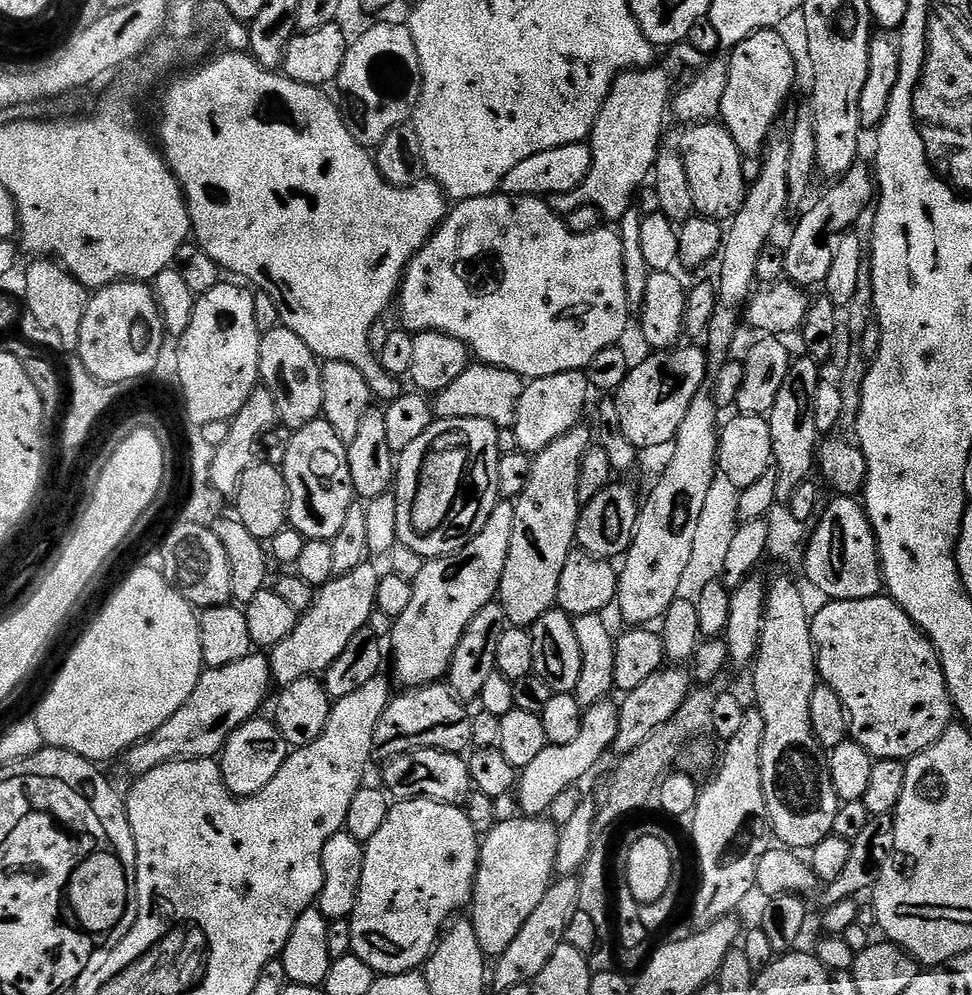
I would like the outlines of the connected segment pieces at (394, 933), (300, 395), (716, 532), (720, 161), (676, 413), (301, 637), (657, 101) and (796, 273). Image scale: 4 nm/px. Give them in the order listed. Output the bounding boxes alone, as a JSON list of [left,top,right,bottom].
[[350,800,480,974],[260,326,322,430],[677,475,740,603],[678,123,745,221],[614,346,710,450],[268,562,381,686],[547,46,706,222],[784,162,876,288]]

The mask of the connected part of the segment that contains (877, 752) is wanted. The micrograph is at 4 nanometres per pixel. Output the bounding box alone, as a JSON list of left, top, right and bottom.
[811,594,954,762]

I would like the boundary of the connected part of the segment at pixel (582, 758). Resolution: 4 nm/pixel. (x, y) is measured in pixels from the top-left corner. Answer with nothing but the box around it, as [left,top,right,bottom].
[514,698,620,818]

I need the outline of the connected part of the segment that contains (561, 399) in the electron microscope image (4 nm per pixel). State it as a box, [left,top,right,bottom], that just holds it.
[514,371,590,454]

